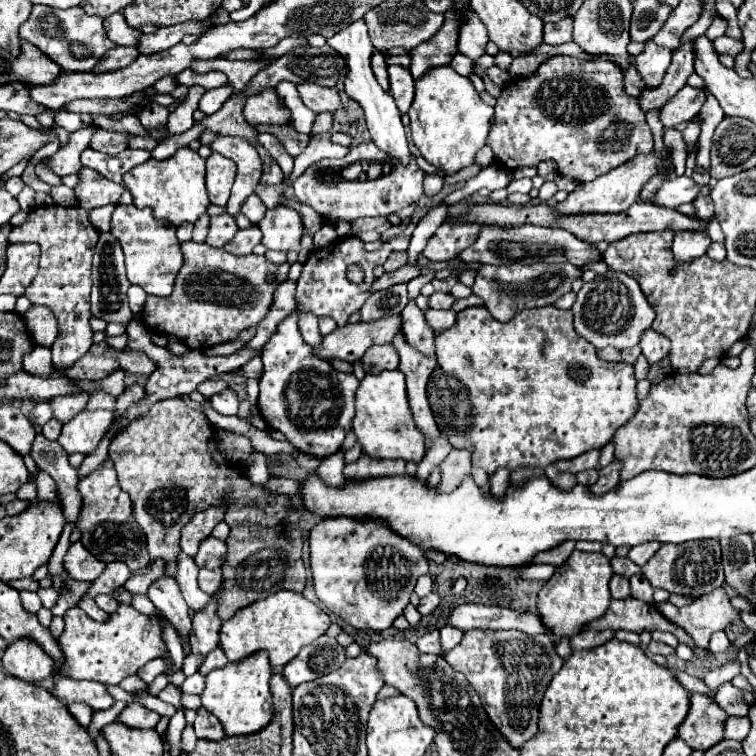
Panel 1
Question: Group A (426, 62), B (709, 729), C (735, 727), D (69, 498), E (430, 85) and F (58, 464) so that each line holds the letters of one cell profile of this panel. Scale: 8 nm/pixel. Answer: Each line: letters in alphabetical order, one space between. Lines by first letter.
A
B
C
D F
E

